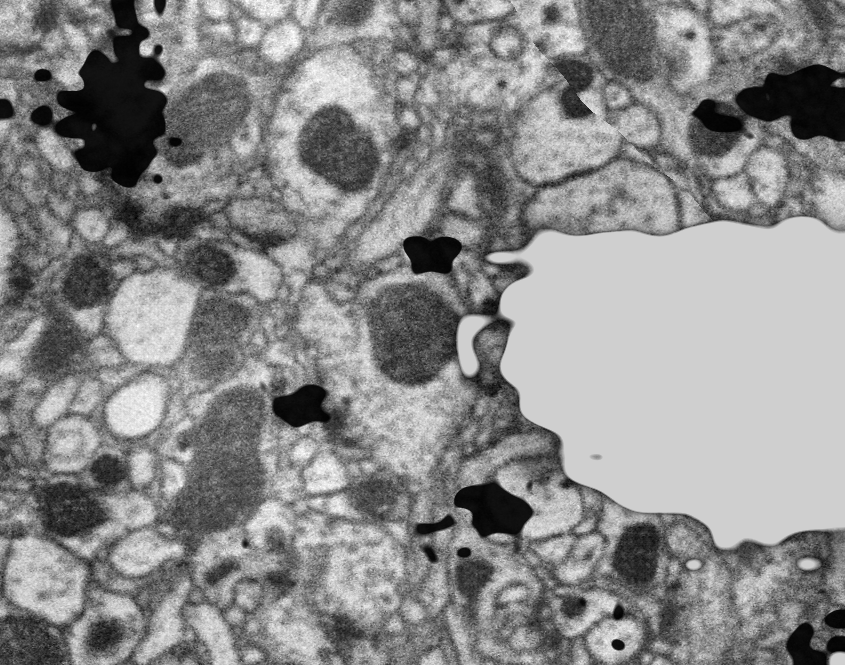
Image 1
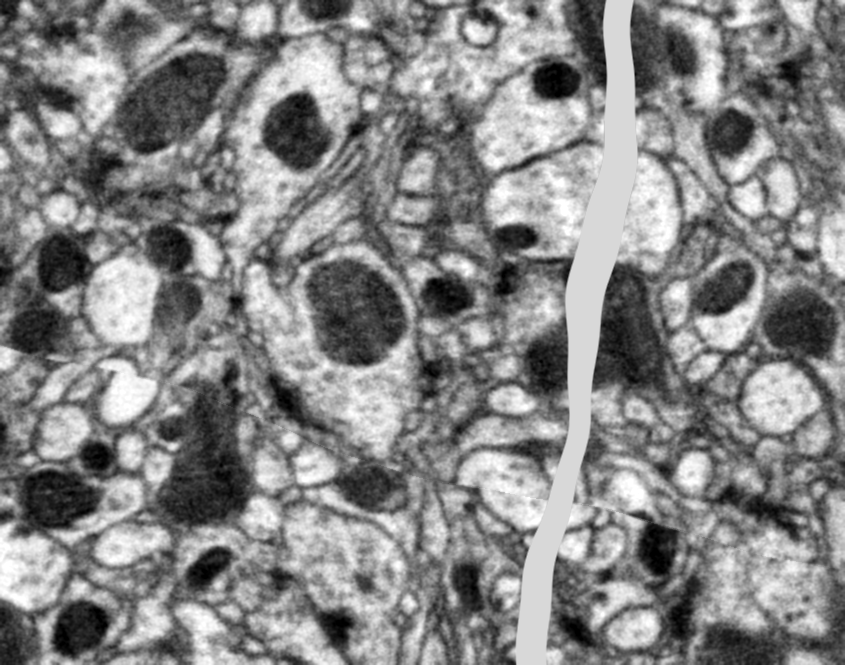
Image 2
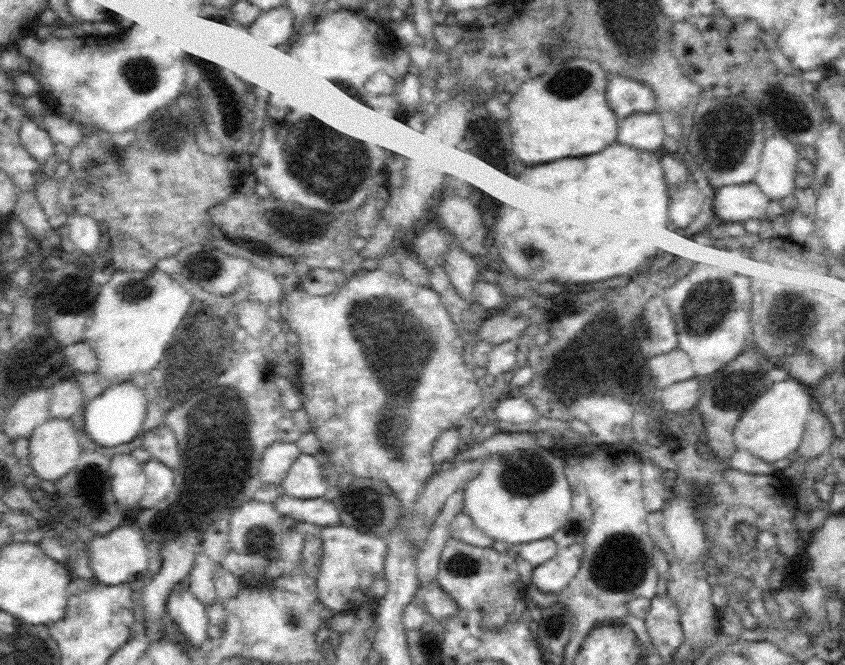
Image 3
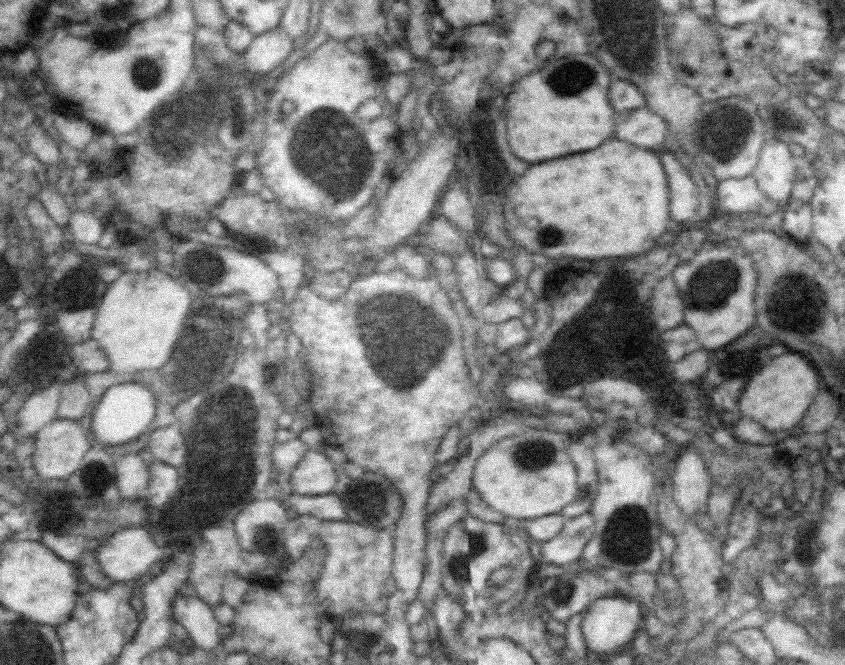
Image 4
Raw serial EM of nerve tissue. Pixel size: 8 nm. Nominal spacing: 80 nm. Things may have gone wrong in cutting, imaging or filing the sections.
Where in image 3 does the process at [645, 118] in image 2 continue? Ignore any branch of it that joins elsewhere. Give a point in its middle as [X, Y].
[646, 132]

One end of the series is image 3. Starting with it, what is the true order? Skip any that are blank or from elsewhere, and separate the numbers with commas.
3, 4, 1, 2

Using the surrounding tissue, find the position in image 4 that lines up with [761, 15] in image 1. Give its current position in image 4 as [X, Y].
[770, 14]

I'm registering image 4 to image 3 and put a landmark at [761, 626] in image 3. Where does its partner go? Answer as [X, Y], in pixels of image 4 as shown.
[769, 599]

